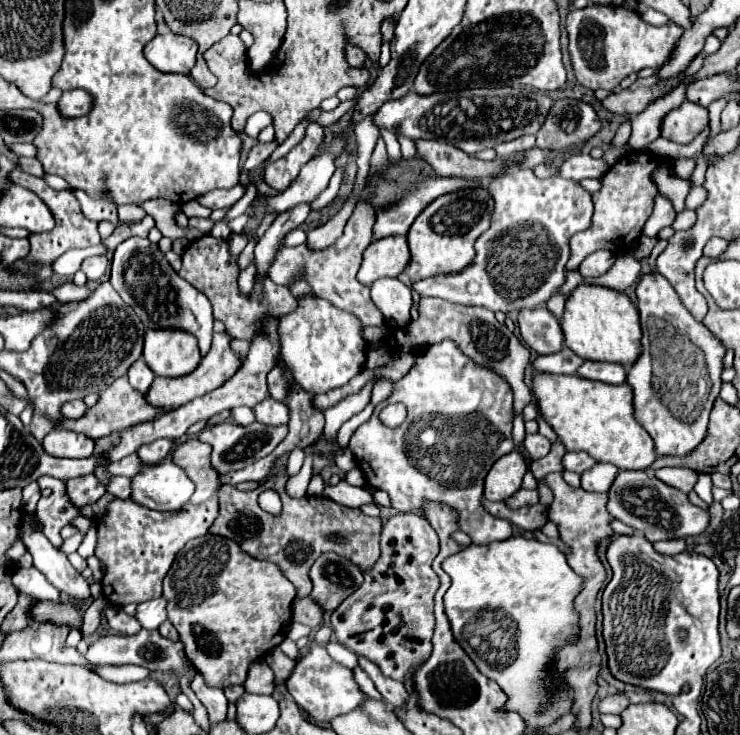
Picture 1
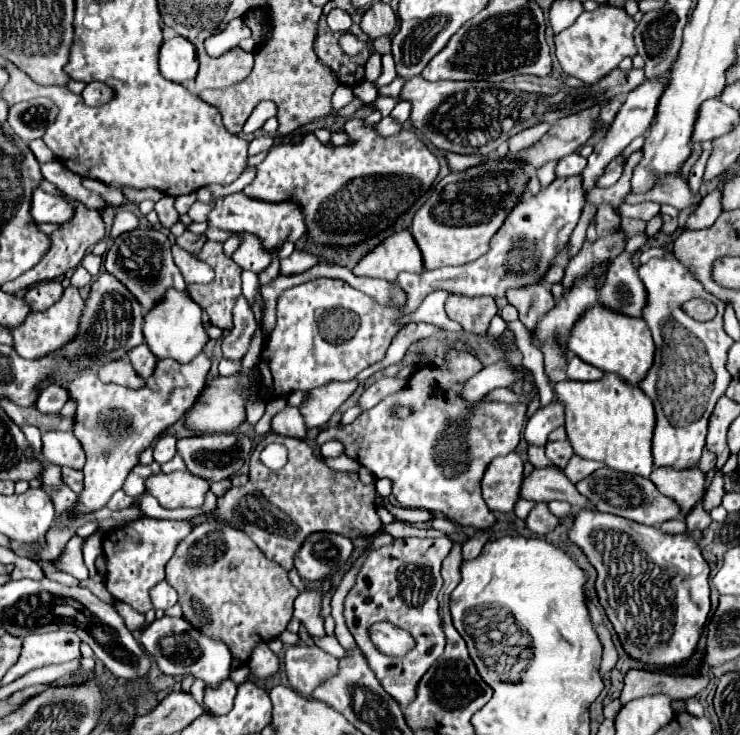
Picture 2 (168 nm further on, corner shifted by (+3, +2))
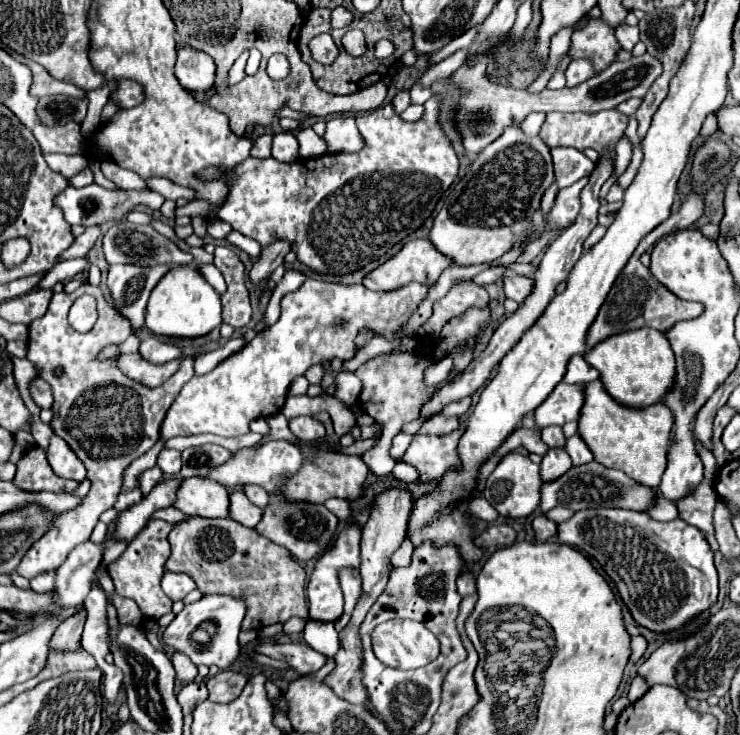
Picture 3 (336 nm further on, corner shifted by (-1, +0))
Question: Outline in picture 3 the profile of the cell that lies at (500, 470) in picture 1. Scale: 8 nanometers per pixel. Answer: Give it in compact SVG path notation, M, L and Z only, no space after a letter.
M508 452L496 466L496 470L488 476L486 486L482 490L482 496L500 512L500 516L508 518L528 518L536 512L540 504L540 466L534 464L528 456L522 456L520 452Z

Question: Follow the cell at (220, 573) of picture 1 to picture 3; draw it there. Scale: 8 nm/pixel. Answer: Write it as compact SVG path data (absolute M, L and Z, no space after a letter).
M186 518L172 526L168 542L172 546L172 554L166 562L168 570L186 572L188 576L192 576L204 594L232 594L234 598L244 598L248 602L248 612L242 622L244 630L286 622L292 616L306 620L302 612L302 608L306 606L306 572L298 562L292 560L290 552L284 546L274 544L272 540L256 534L252 528L246 528L232 518Z

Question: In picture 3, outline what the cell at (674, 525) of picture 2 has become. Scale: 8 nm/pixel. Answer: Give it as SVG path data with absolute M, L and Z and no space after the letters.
M658 494L658 496L654 498L654 502L648 506L648 514L650 514L652 518L656 518L656 520L666 522L666 520L672 520L672 518L678 516L678 508L676 508L674 502L668 502L662 494Z

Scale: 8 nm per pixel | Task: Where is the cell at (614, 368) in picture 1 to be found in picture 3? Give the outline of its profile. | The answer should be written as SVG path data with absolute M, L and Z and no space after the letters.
M572 356L568 366L566 366L566 374L562 378L562 382L566 384L588 384L592 380L598 380L600 374L588 366L588 362L582 356Z

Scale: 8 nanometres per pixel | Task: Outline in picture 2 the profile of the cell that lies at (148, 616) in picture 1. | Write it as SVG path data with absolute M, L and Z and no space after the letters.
M160 582L152 588L150 592L150 598L152 598L152 606L154 610L166 610L170 606L176 604L178 596L176 596L176 590L172 586L168 586L166 582Z

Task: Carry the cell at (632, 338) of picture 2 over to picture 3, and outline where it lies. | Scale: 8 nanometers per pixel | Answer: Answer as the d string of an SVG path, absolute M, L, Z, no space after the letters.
M638 328L628 334L616 334L606 338L596 346L596 350L588 350L584 354L586 362L600 372L600 382L612 398L628 408L648 408L650 404L662 402L668 390L674 384L676 362L670 342L658 330Z

